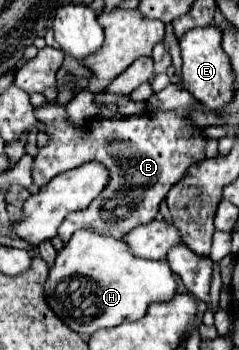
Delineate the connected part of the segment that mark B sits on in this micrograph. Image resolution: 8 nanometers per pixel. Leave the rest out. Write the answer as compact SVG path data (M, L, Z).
M45 105L37 109L37 119L43 121L47 125L47 133L51 137L49 145L39 149L39 155L35 157L35 165L33 165L33 181L39 187L46 185L53 177L61 174L69 169L79 167L79 163L87 163L87 161L99 161L105 163L110 172L109 187L105 187L105 191L83 211L75 211L67 215L67 221L61 223L59 227L59 237L63 243L67 243L71 239L71 235L77 229L95 229L97 233L105 235L105 237L113 237L113 239L123 239L133 227L149 223L155 219L157 211L159 211L159 203L161 199L167 195L167 191L183 179L185 171L189 169L189 165L201 161L205 155L205 137L201 133L199 127L191 125L185 115L191 109L175 109L175 111L145 111L141 115L133 115L127 119L93 119L87 125L87 135L81 135L77 127L73 127L67 117L63 107L59 105Z

